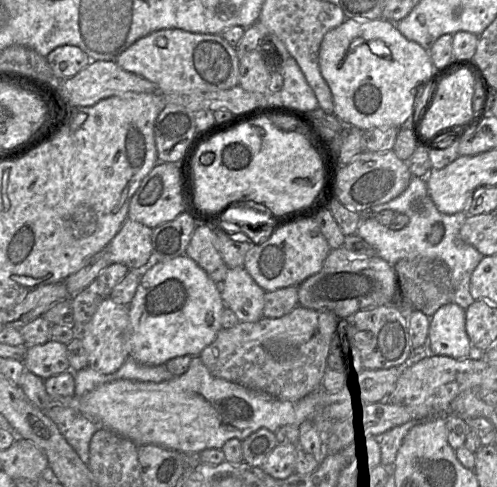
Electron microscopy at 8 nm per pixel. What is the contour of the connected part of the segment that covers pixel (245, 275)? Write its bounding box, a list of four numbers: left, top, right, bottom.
[220,267,265,322]

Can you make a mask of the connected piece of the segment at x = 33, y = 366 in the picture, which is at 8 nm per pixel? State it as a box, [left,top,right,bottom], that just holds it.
[23,340,70,380]

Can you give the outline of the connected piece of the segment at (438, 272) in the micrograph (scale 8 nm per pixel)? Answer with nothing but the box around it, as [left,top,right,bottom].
[393,258,455,317]

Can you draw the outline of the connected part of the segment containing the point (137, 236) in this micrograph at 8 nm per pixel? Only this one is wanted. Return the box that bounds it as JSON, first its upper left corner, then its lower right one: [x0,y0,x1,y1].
[106,219,153,269]

